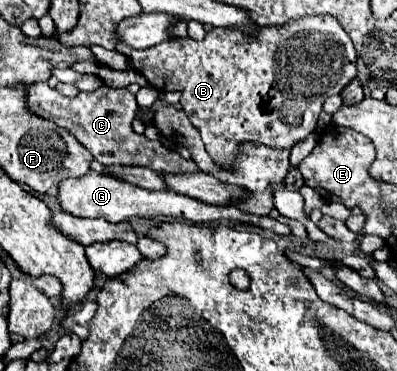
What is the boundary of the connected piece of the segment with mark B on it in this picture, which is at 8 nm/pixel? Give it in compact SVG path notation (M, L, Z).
M309 16L287 22L285 26L261 26L253 38L241 34L241 30L213 28L201 42L185 36L165 40L145 50L133 50L121 42L115 50L125 54L131 66L159 92L181 92L181 106L191 124L199 128L205 150L223 166L231 164L241 142L291 150L295 142L307 138L315 130L325 98L341 94L341 90L357 76L353 42L333 16Z

